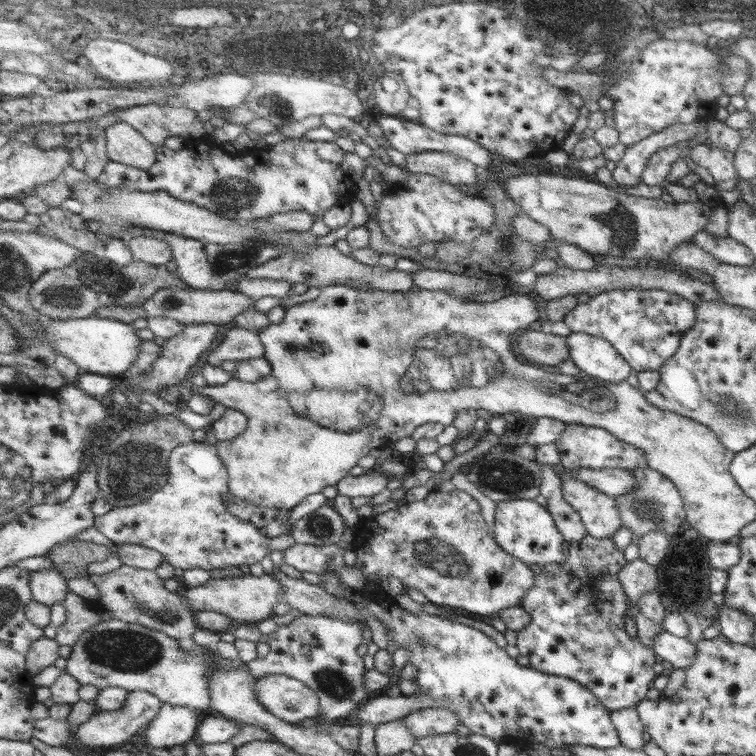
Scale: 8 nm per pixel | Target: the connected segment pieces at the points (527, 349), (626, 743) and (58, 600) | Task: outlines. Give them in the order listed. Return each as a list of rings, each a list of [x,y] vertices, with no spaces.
[[[542,325],[525,330],[518,339],[520,353],[531,363],[555,369],[560,362],[571,360],[567,338],[552,334]]]
[[[634,708],[611,711],[611,721],[619,732],[621,745],[630,750],[641,750],[645,746],[645,731]]]
[[[56,570],[32,572],[32,590],[35,600],[46,606],[64,604],[71,594],[68,579]]]

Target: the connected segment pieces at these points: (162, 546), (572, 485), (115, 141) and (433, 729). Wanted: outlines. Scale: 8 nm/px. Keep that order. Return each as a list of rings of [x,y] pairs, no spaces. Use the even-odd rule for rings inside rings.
[[[194,441],[190,444],[180,445],[172,457],[170,457],[169,484],[150,501],[128,505],[127,507],[115,507],[115,509],[100,516],[96,520],[96,527],[107,538],[117,544],[138,544],[158,550],[166,555],[166,560],[175,568],[184,571],[190,569],[204,569],[214,571],[216,569],[239,567],[241,564],[256,564],[262,562],[266,556],[270,556],[271,530],[268,527],[260,527],[244,521],[236,516],[230,509],[231,476],[220,456],[219,448],[210,443]]]
[[[562,475],[561,493],[564,500],[578,512],[580,524],[586,526],[588,535],[598,539],[611,537],[623,526],[615,497],[570,475]]]
[[[127,122],[106,128],[107,148],[112,161],[150,170],[158,161],[158,147]]]
[[[443,707],[424,708],[412,712],[403,722],[418,740],[438,734],[454,733],[456,728],[462,725],[456,714]]]

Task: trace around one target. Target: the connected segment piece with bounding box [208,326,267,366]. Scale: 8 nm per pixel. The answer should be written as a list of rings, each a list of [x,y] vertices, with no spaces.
[[[234,327],[227,332],[225,340],[209,356],[208,362],[220,366],[226,360],[250,360],[266,357],[267,349],[259,332],[244,327]]]

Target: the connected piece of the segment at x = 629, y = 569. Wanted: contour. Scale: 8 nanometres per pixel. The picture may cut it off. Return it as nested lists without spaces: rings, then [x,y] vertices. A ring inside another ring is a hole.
[[[638,558],[628,561],[628,564],[624,565],[623,570],[618,575],[629,602],[632,602],[629,612],[636,616],[636,614],[641,613],[638,607],[638,600],[642,598],[642,594],[658,588],[657,567]]]

